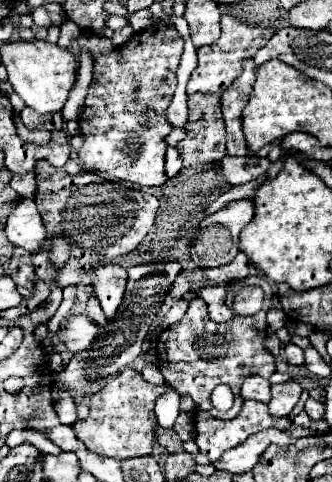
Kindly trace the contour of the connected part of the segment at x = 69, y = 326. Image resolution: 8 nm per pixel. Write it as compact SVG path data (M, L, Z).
M76 315L58 331L58 341L64 343L72 353L84 351L98 335L98 325L84 315Z

